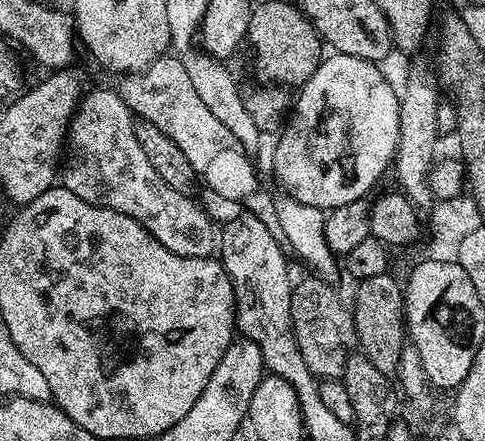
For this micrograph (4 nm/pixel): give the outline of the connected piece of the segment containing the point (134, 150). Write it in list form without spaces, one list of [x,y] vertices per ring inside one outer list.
[[[113,87],[94,88],[89,92],[90,89],[79,99],[74,117],[70,120],[70,130],[64,145],[64,167],[60,172],[61,183],[84,202],[136,218],[148,230],[148,234],[152,234],[152,238],[172,250],[172,254],[192,258],[210,256],[210,247],[213,244],[215,247],[216,244],[215,225],[195,201],[193,204],[190,196],[172,190],[172,186],[168,186],[168,182],[164,182],[164,178],[156,174],[152,162],[148,162],[138,141],[136,116],[122,101],[120,92]]]

